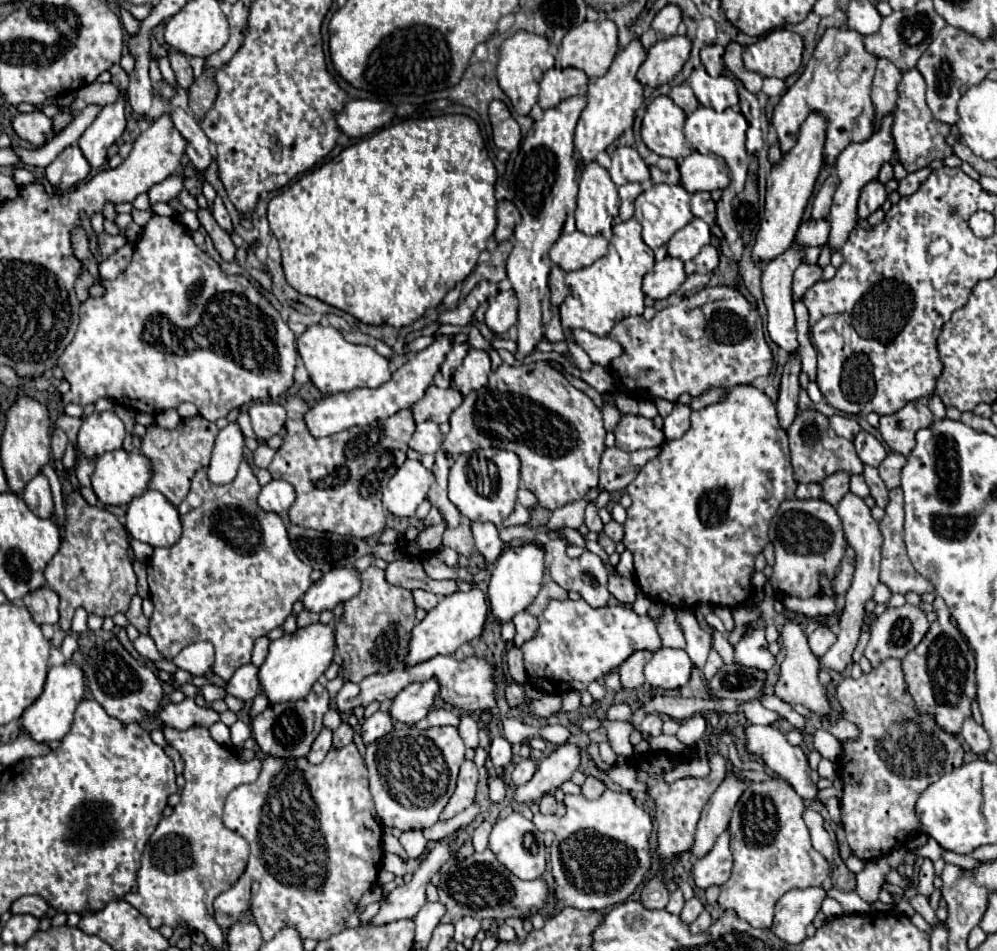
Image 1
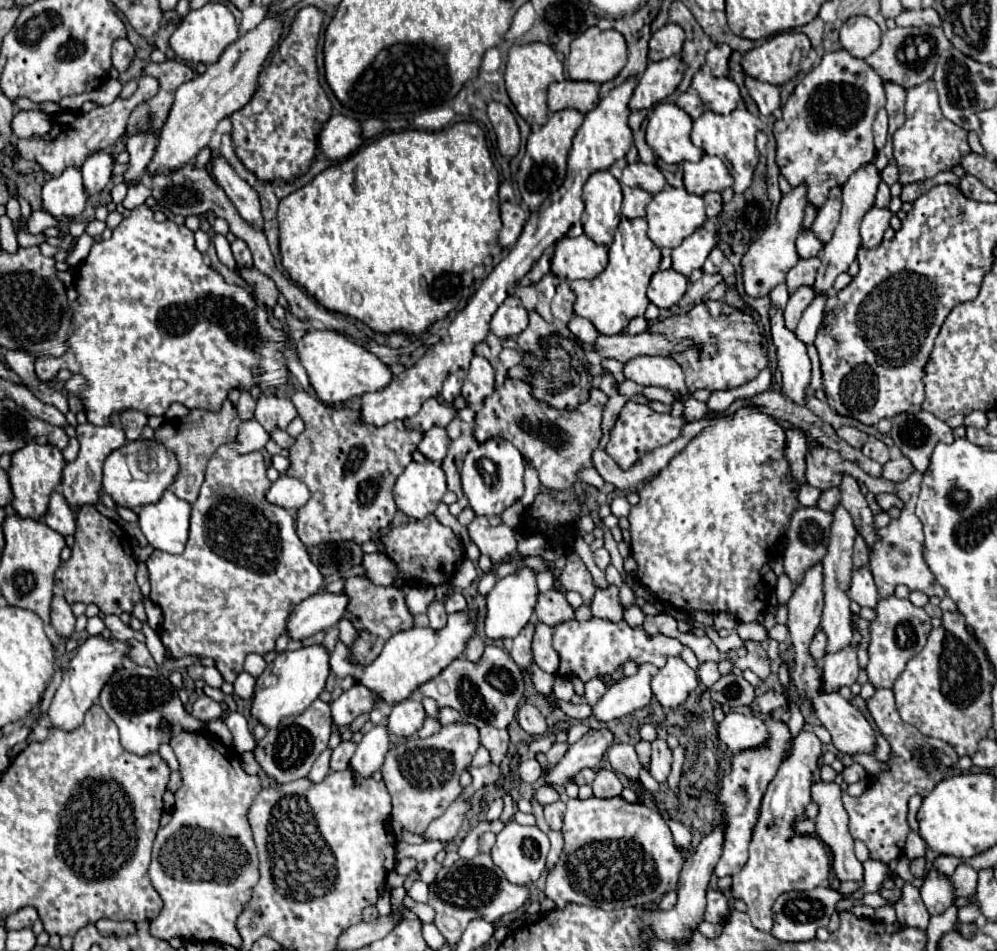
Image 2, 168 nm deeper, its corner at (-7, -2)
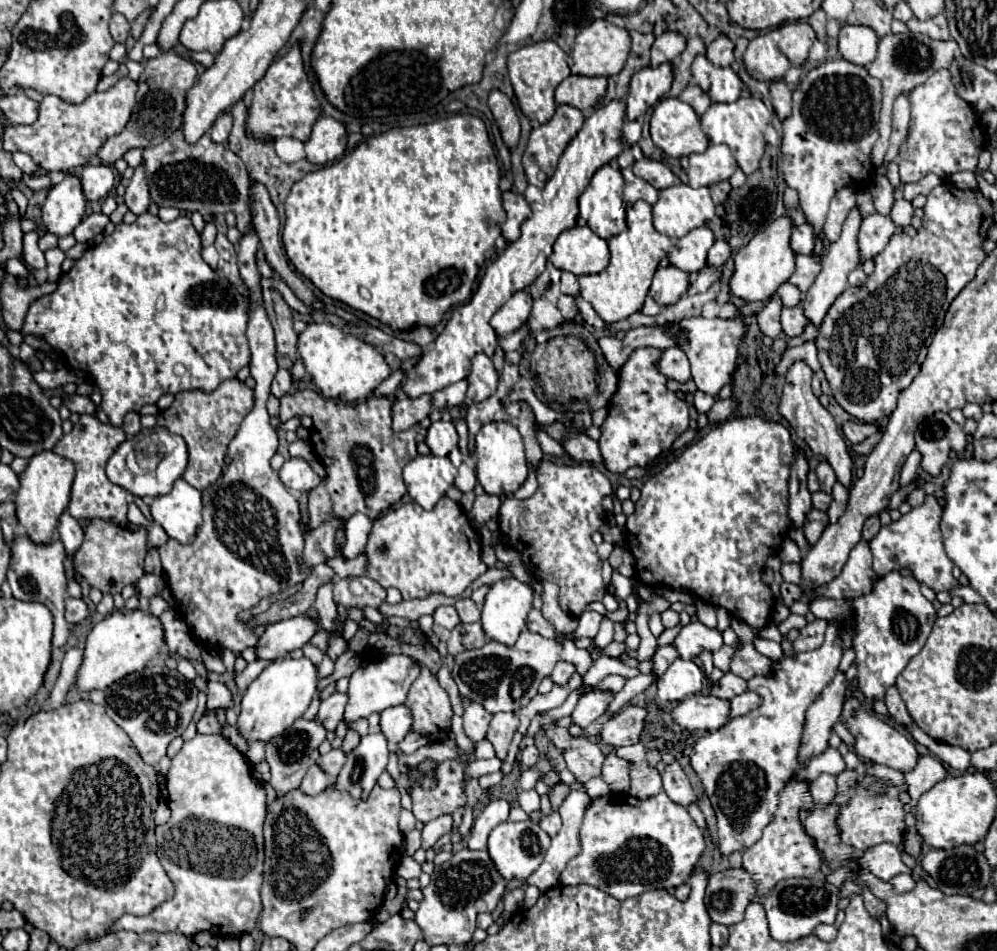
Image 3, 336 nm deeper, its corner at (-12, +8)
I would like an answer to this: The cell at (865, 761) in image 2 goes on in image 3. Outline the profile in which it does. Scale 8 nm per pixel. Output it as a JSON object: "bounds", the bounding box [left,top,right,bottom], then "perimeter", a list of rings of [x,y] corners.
{"bounds":[902,755,948,815],"perimeter":[[[930,755],[920,757],[918,765],[914,769],[902,771],[904,773],[904,781],[908,783],[908,795],[910,795],[910,807],[912,813],[916,815],[916,803],[920,799],[922,793],[926,793],[928,789],[932,789],[936,785],[936,781],[944,779],[948,775],[948,771],[942,767],[940,761],[932,759]]]}

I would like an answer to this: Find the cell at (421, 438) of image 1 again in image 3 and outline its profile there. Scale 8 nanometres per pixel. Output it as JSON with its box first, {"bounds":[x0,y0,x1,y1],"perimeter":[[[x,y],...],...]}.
{"bounds":[426,419,458,455],"perimeter":[[[438,419],[428,427],[426,445],[434,455],[448,455],[454,447],[458,447],[458,433],[450,419]]]}

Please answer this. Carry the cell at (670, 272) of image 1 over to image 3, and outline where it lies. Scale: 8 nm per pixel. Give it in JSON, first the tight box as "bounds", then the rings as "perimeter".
{"bounds":[650,265,688,305],"perimeter":[[[668,265],[668,267],[658,267],[652,287],[650,287],[650,295],[654,297],[654,301],[658,305],[674,305],[686,291],[688,291],[688,273],[684,273],[682,269]]]}

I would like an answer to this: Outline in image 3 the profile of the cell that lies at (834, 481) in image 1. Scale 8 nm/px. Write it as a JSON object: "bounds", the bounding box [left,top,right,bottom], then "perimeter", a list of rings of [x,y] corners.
{"bounds":[812,491,832,511],"perimeter":[[[818,491],[818,493],[812,493],[812,505],[820,511],[826,511],[832,503],[832,495],[824,493],[824,491]]]}

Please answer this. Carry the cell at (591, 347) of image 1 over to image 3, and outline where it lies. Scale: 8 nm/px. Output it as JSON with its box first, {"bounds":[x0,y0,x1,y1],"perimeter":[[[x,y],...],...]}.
{"bounds":[662,317,746,397],"perimeter":[[[692,317],[682,319],[678,323],[672,323],[668,327],[662,327],[662,331],[676,339],[680,349],[688,355],[692,365],[692,377],[700,391],[716,397],[718,391],[732,379],[732,373],[736,369],[738,359],[738,345],[742,341],[742,335],[746,331],[746,325],[740,319],[704,319],[704,317]]]}

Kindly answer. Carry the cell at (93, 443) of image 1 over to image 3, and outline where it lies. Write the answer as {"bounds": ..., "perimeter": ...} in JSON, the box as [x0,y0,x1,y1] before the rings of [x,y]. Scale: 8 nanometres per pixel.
{"bounds":[54,415,128,525],"perimeter":[[[82,415],[80,421],[74,425],[74,429],[56,443],[54,451],[66,459],[72,459],[76,465],[76,479],[72,485],[72,495],[70,495],[70,505],[68,513],[76,517],[78,521],[82,519],[106,519],[116,525],[126,525],[126,511],[128,511],[128,491],[114,485],[106,473],[106,461],[114,453],[114,449],[126,439],[126,433],[122,427],[114,427],[110,423],[98,421],[94,415]]]}

